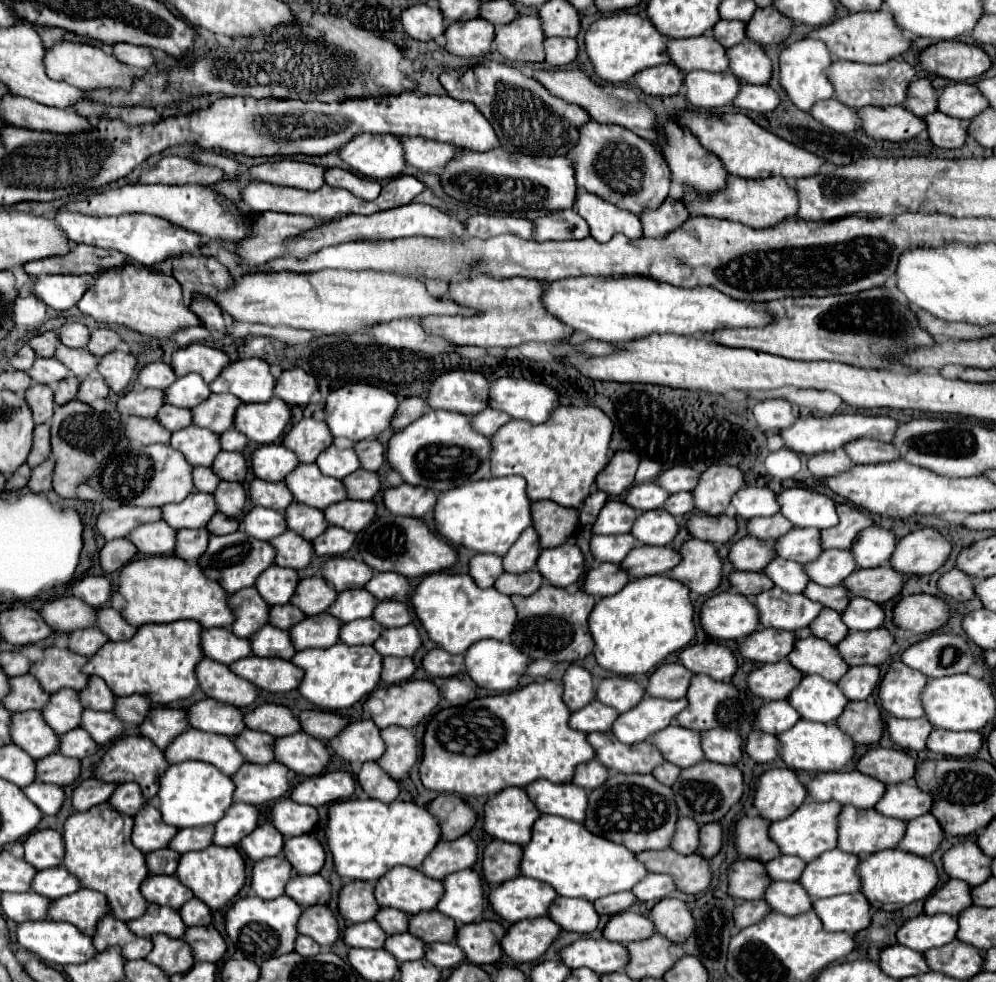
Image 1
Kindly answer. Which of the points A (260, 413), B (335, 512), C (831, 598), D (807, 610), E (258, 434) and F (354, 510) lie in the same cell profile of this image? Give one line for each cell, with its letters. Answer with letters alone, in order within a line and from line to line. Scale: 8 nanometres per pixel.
A E
B F
C
D

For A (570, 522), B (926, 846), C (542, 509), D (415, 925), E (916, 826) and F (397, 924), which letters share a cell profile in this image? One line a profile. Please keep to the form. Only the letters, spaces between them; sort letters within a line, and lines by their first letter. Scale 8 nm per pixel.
A C
B E
D
F

